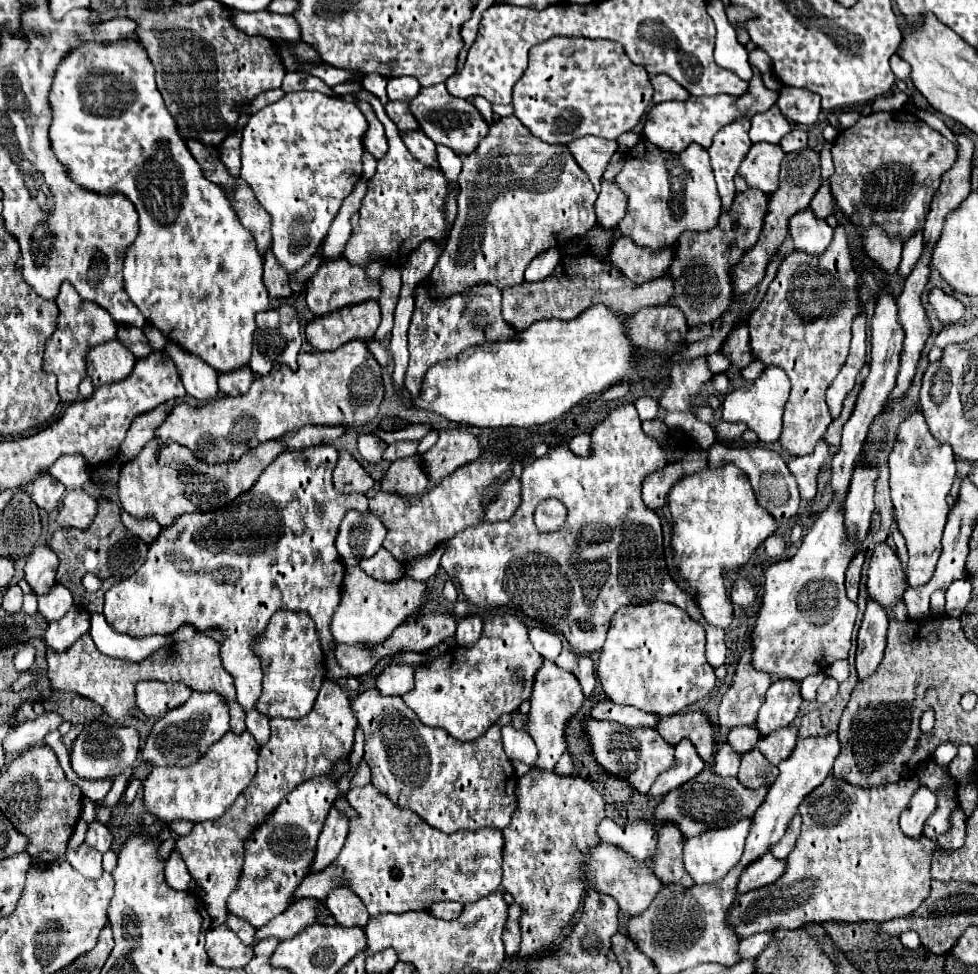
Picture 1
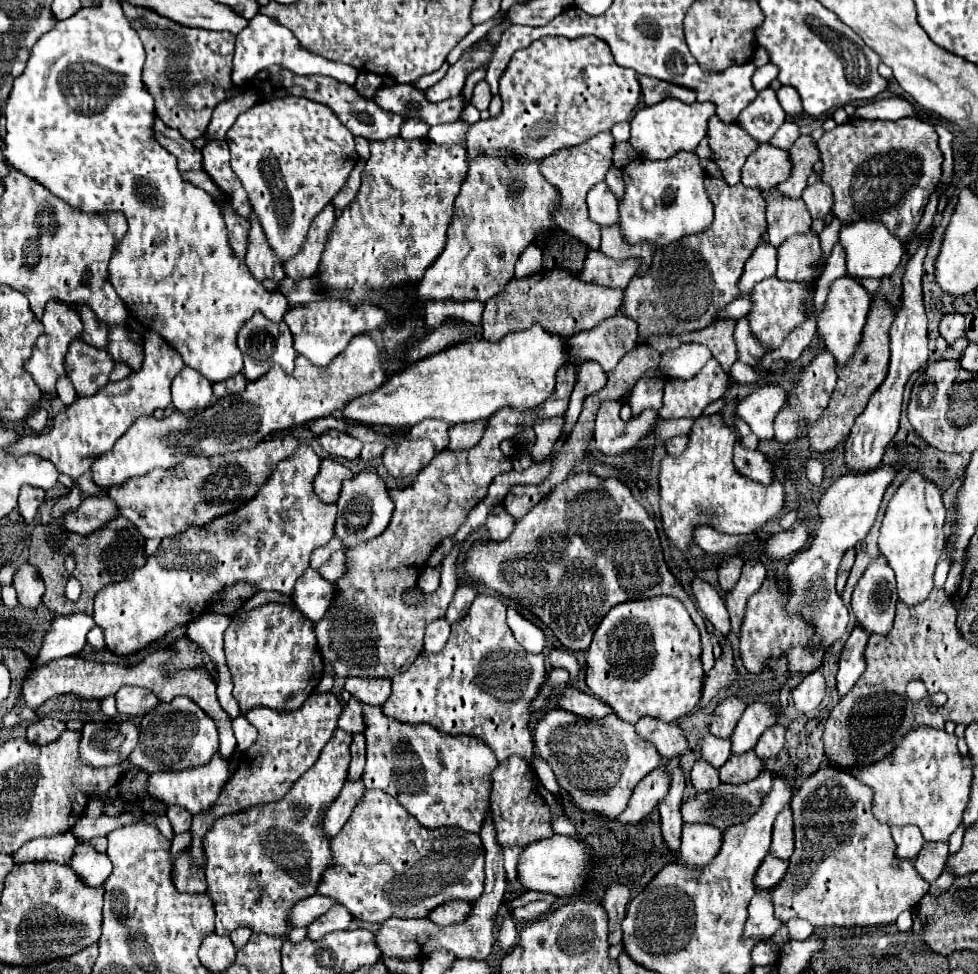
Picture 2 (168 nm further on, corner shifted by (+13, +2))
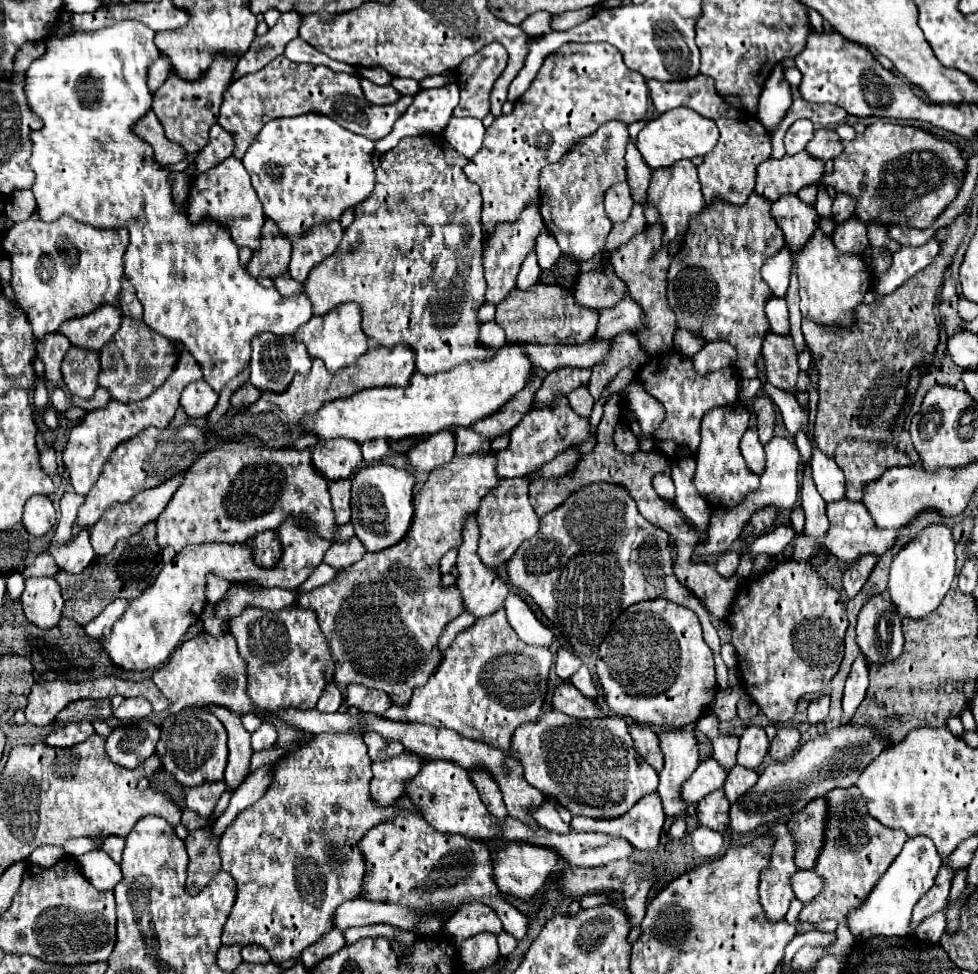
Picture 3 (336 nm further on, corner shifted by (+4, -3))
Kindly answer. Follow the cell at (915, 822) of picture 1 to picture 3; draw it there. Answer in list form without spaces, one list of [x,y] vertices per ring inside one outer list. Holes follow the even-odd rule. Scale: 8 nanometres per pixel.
[[[925,835],[909,837],[901,853],[897,855],[897,859],[877,881],[875,889],[869,893],[865,903],[859,909],[849,911],[849,931],[857,939],[863,939],[863,937],[869,939],[873,935],[885,935],[885,937],[909,935],[911,911],[917,899],[933,885],[939,867],[941,867],[941,857],[933,847],[933,841]]]

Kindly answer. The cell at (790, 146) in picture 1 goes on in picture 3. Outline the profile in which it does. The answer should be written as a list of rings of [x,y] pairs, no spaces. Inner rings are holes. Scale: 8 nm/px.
[[[801,119],[801,121],[793,123],[785,133],[785,149],[787,149],[787,153],[793,155],[793,153],[803,151],[811,137],[813,137],[813,123],[809,123],[807,119]]]

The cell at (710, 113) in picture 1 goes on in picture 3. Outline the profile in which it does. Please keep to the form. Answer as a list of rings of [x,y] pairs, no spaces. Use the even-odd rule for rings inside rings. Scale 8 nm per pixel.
[[[677,107],[659,115],[657,119],[649,121],[643,127],[643,131],[637,137],[637,149],[641,151],[645,163],[651,169],[657,169],[657,167],[669,167],[679,159],[693,159],[697,155],[707,155],[715,147],[717,139],[719,139],[719,129],[713,119],[701,117],[699,113],[687,107]]]

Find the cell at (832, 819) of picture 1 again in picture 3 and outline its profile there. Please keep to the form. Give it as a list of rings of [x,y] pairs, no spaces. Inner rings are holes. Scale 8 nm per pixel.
[[[857,787],[833,789],[823,799],[827,803],[825,837],[813,867],[813,871],[823,879],[823,891],[813,901],[803,905],[799,921],[817,923],[825,919],[835,919],[839,925],[847,925],[849,911],[861,907],[865,897],[873,891],[875,883],[903,849],[907,835],[901,829],[889,829],[873,819],[865,805],[867,799]]]

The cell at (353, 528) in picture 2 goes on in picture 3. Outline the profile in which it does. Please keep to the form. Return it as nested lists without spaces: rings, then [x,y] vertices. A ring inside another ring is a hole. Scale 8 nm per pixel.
[[[367,465],[353,477],[351,489],[351,523],[355,537],[365,545],[367,551],[381,551],[397,543],[413,519],[413,485],[411,473],[395,469],[391,465]]]

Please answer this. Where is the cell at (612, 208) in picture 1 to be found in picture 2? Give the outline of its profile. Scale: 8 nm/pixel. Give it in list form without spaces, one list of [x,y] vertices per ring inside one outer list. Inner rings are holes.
[[[604,182],[592,186],[588,192],[588,210],[590,218],[600,226],[612,226],[618,222],[618,200]]]

